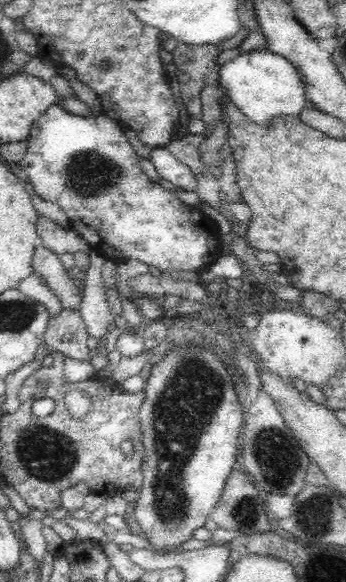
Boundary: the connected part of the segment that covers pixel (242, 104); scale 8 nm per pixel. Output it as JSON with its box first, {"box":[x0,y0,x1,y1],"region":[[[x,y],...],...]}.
{"box":[218,49,308,126],"region":[[[267,49],[239,54],[219,67],[218,85],[224,90],[224,96],[229,97],[233,105],[259,126],[266,126],[279,117],[299,117],[308,105],[304,97],[304,83],[297,68]]]}

